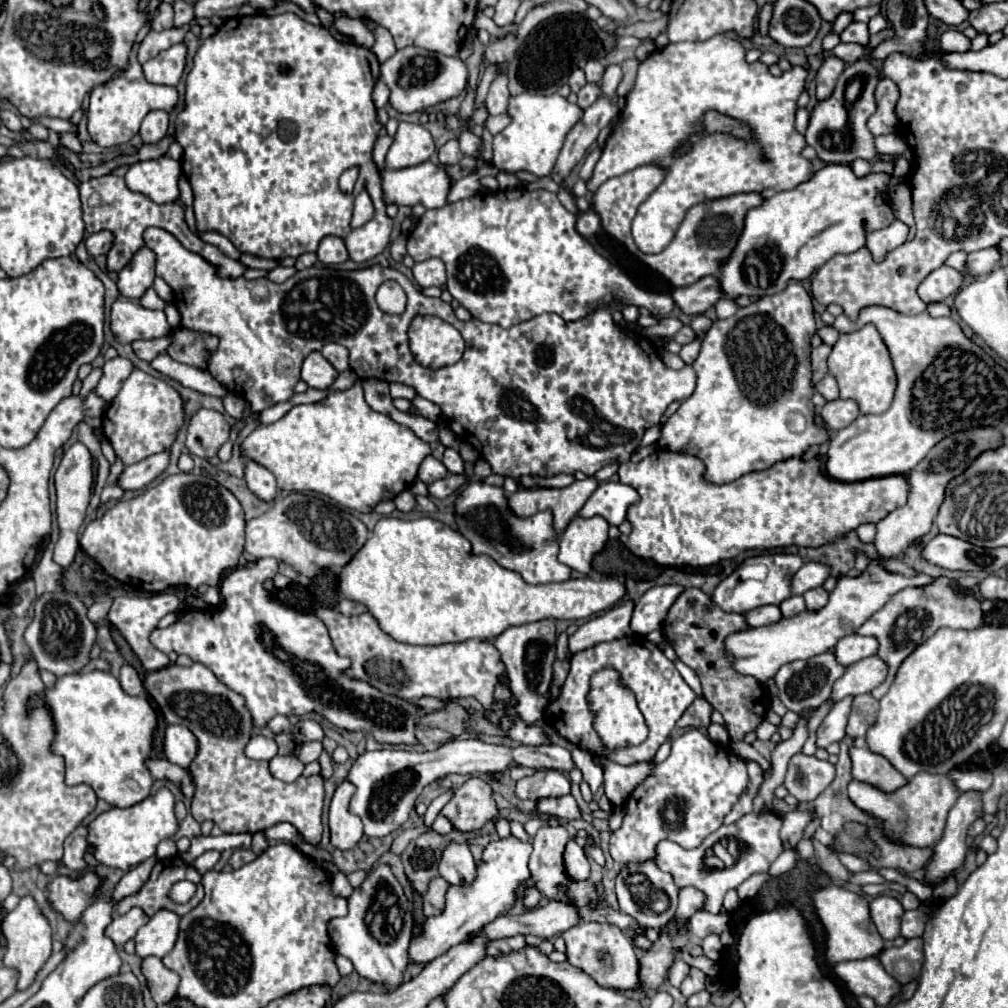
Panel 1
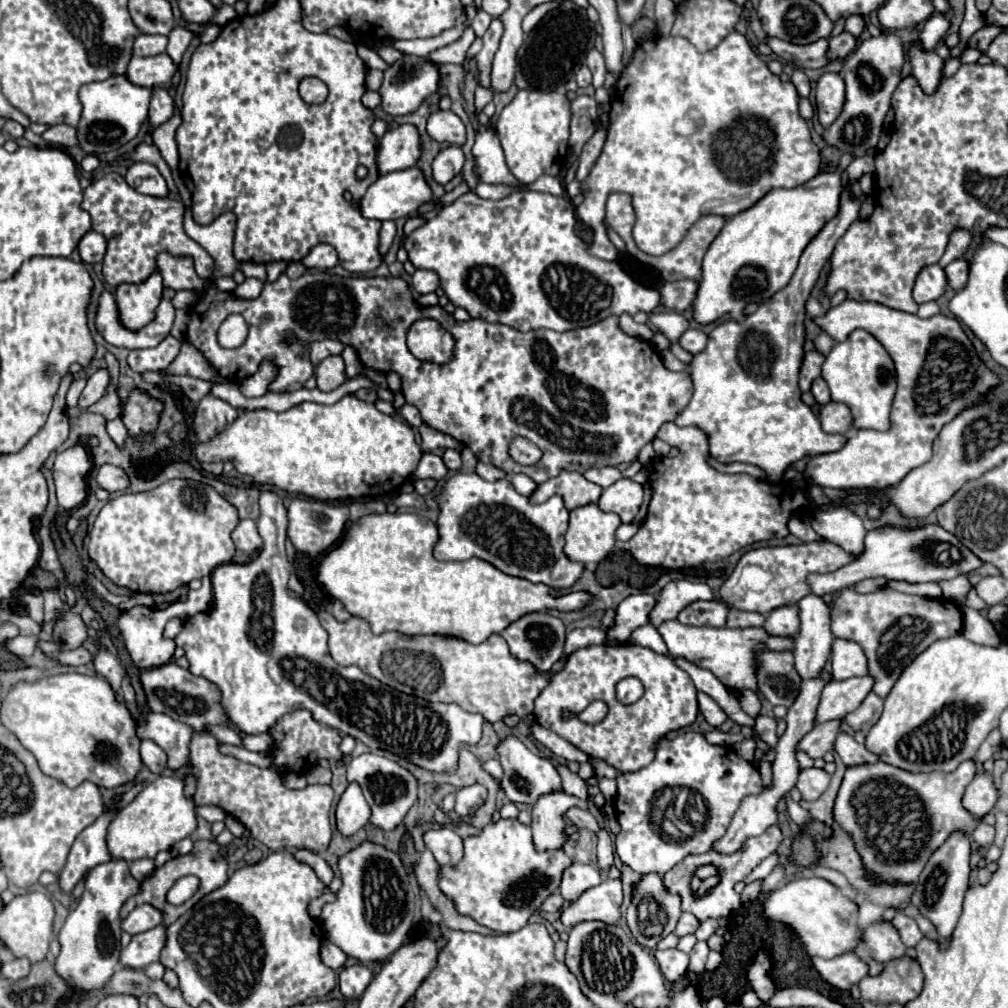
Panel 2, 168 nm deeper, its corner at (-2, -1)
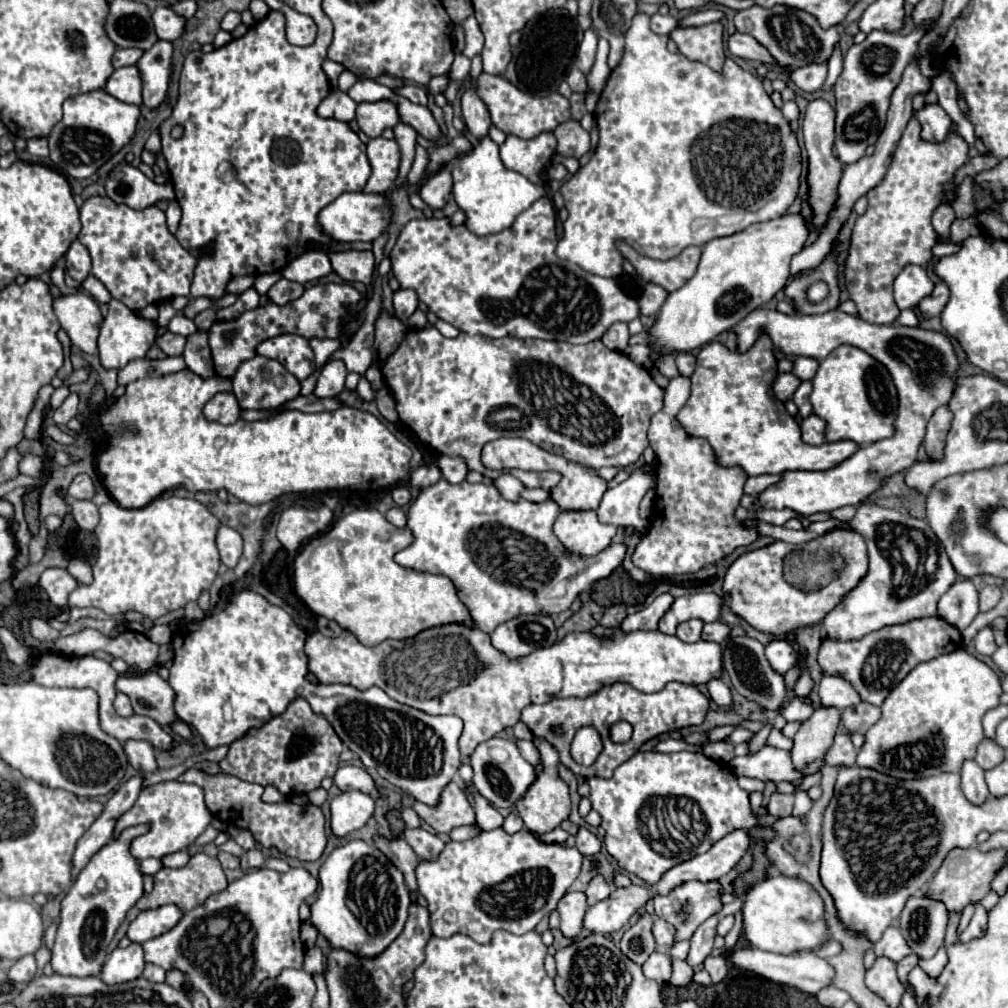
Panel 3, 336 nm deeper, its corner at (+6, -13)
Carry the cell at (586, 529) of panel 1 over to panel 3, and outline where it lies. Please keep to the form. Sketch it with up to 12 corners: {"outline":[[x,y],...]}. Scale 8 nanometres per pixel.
{"outline":[[562,511],[554,533],[568,553],[590,557],[616,527],[594,511]]}

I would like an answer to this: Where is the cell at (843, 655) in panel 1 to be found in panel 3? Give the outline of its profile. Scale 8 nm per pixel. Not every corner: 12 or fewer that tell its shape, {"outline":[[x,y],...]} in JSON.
{"outline":[[824,675],[822,705],[846,709],[860,703],[860,695],[844,677]]}

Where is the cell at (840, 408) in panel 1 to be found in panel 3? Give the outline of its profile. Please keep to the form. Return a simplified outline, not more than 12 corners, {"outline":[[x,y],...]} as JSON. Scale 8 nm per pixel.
{"outline":[[818,415],[802,421],[802,439],[808,445],[826,441],[826,421]]}

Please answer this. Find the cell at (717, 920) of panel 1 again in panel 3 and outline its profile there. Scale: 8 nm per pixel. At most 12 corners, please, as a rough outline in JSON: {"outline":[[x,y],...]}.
{"outline":[[656,919],[652,933],[658,947],[674,945],[676,929]]}

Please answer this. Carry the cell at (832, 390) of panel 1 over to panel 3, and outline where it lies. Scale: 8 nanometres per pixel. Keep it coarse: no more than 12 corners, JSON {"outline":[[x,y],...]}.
{"outline":[[802,381],[794,393],[794,403],[802,417],[812,415],[812,383]]}

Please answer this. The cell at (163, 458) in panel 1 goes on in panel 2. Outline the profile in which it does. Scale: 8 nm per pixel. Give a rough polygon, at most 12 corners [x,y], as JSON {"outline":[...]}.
{"outline":[[102,465],[96,483],[108,493],[128,487],[128,475],[114,465]]}

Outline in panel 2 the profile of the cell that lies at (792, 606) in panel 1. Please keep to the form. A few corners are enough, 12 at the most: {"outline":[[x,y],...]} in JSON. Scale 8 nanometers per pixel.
{"outline":[[796,605],[766,615],[764,631],[774,637],[796,637]]}

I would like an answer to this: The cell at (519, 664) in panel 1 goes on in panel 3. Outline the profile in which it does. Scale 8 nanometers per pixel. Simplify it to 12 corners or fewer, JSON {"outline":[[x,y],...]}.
{"outline":[[520,615],[492,633],[506,657],[556,643],[548,615]]}

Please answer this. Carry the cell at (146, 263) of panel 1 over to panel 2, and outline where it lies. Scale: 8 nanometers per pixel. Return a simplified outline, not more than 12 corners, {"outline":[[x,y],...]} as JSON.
{"outline":[[162,277],[122,283],[114,297],[120,323],[140,331],[156,317]]}

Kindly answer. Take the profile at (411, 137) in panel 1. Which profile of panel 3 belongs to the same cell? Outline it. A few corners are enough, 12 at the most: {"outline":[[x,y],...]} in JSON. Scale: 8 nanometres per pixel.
{"outline":[[392,139],[368,143],[372,175],[366,193],[388,191],[400,167],[400,149]]}

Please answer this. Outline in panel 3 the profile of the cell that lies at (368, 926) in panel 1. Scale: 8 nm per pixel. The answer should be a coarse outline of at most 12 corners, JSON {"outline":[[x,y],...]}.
{"outline":[[354,839],[320,867],[310,923],[378,957],[412,905],[402,873]]}

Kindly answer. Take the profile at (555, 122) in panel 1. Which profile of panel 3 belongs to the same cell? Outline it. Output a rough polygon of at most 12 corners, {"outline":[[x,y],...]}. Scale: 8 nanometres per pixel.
{"outline":[[554,133],[532,141],[506,135],[504,167],[544,183],[554,153]]}

